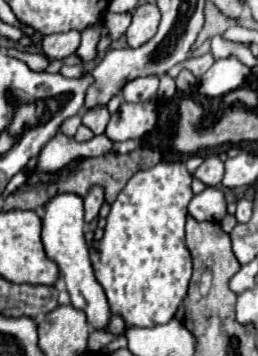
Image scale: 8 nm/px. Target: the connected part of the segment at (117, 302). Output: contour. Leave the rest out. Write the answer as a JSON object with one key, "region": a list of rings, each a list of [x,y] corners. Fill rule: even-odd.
{"region":[[[181,160],[139,170],[111,204],[103,238],[89,244],[95,278],[105,290],[111,314],[119,314],[127,328],[169,322],[187,296],[191,252],[185,246],[185,218],[193,198],[191,180]]]}

